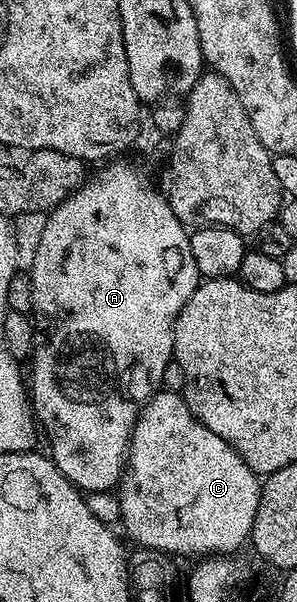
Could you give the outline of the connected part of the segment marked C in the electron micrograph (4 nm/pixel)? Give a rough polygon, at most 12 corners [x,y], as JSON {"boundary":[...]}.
{"boundary":[[141,406],[121,474],[142,550],[229,555],[258,474],[187,407]]}

